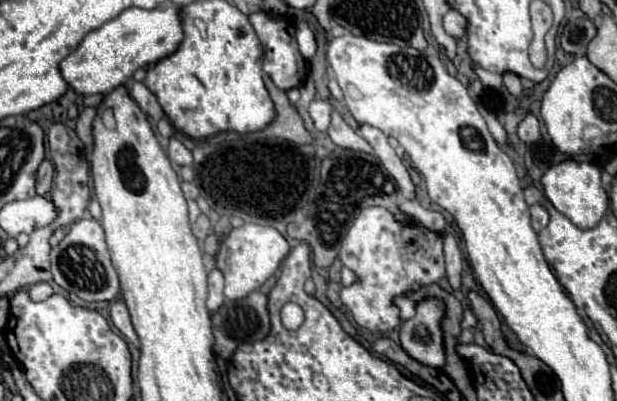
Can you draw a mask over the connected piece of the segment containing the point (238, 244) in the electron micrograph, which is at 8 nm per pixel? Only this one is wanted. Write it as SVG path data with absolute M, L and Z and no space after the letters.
M244 224L234 228L220 244L216 254L216 266L226 278L224 294L230 300L240 300L252 292L256 292L280 266L284 256L288 254L290 246L284 236L272 226L258 226L258 224Z

